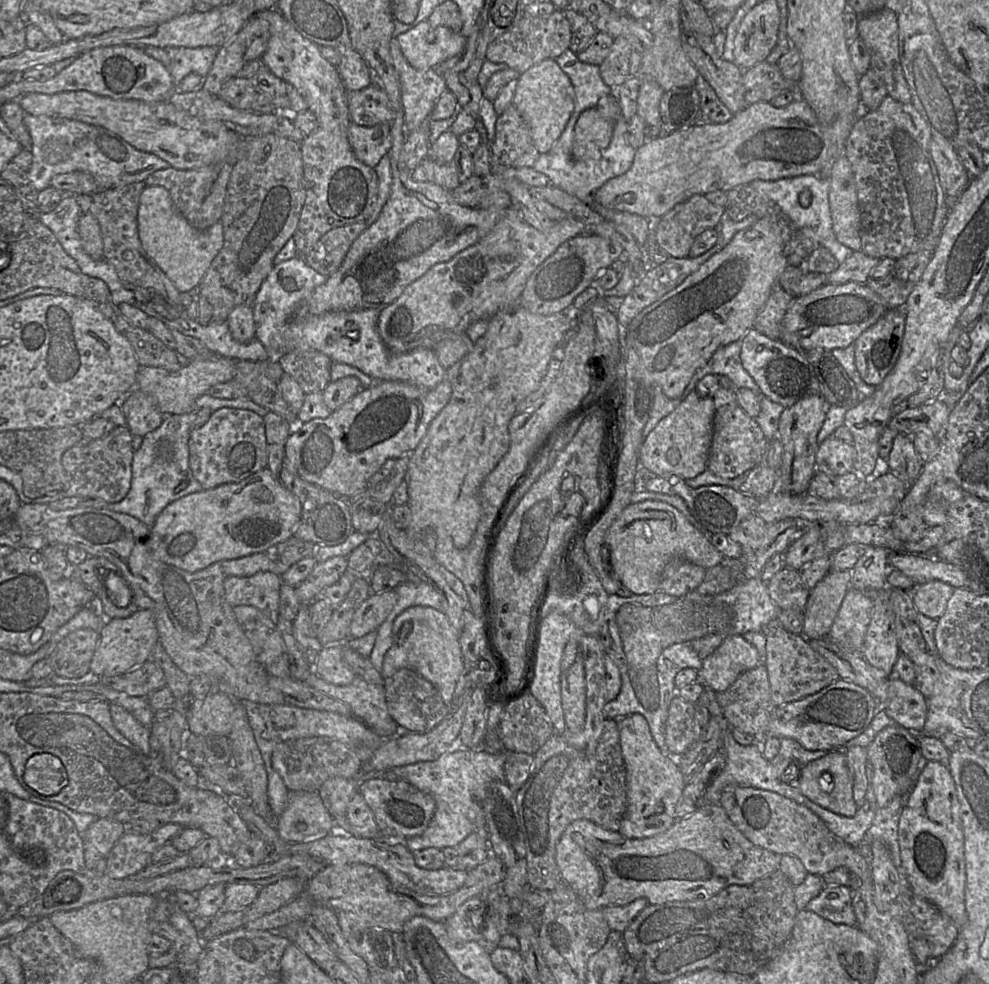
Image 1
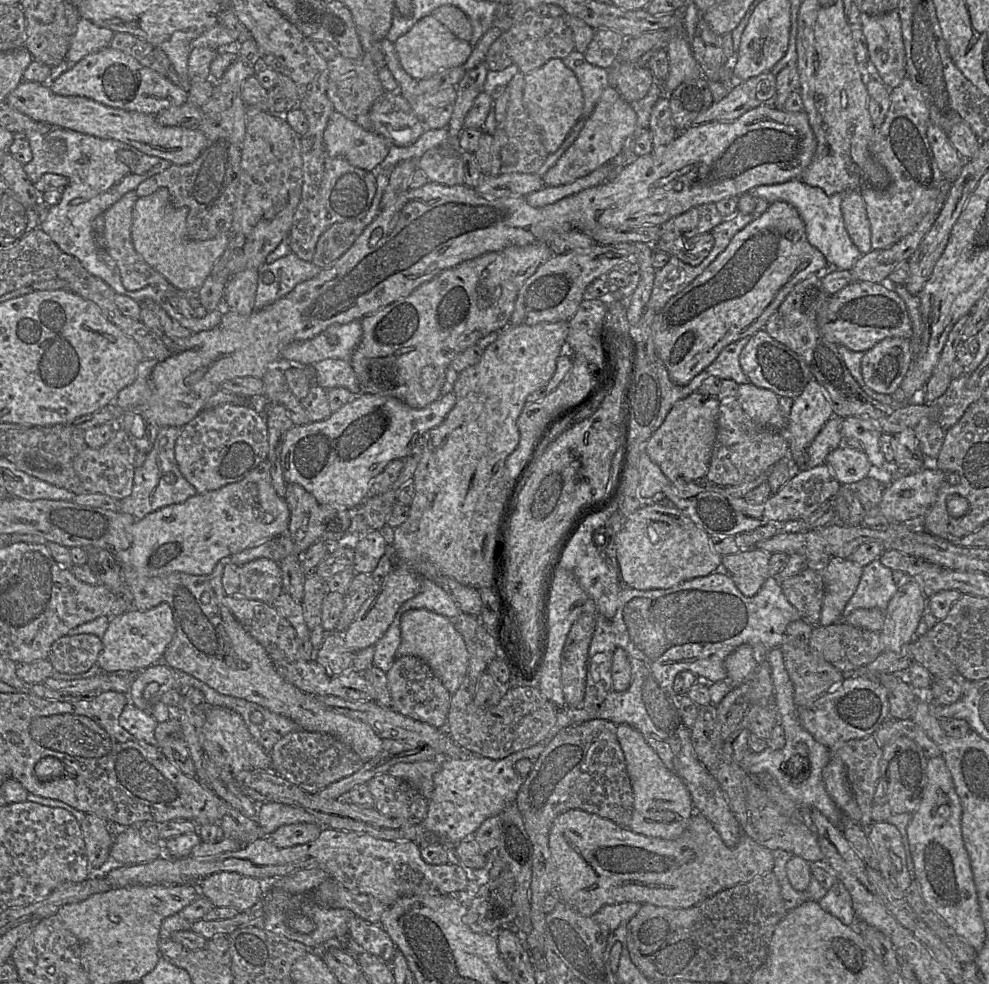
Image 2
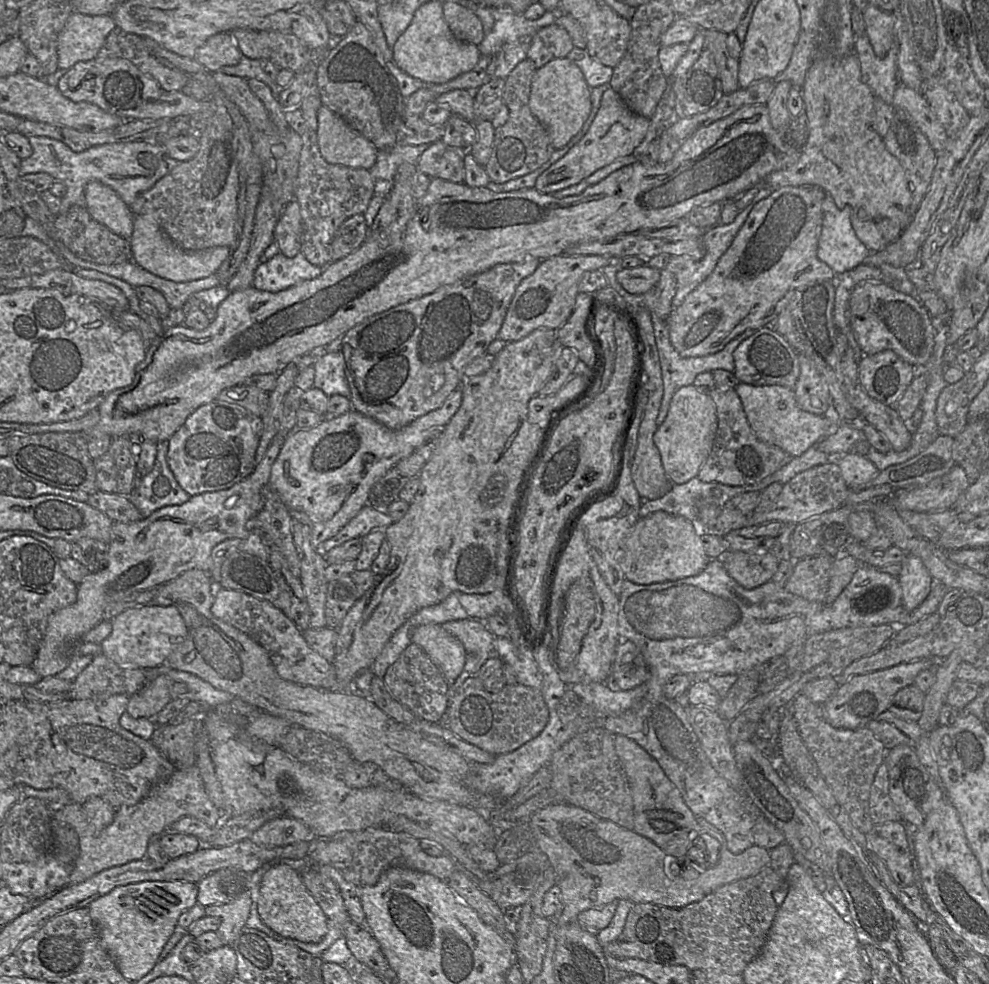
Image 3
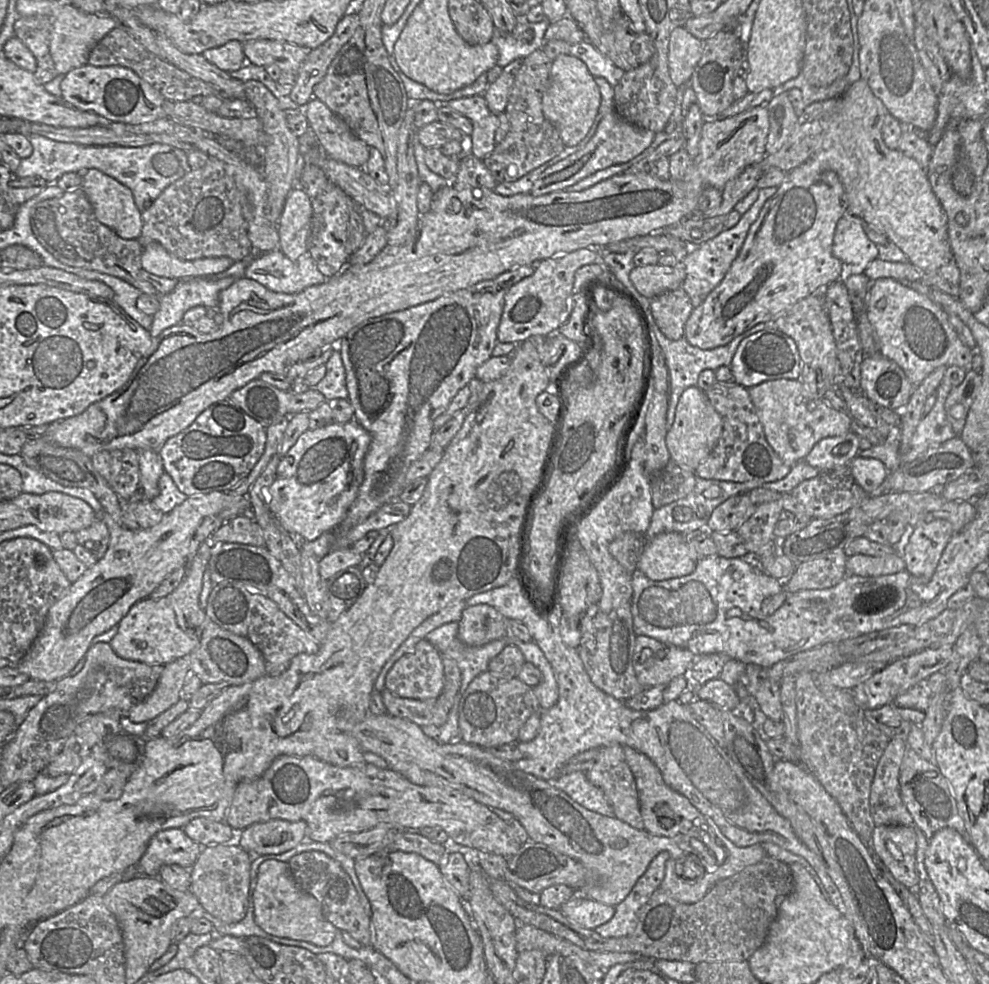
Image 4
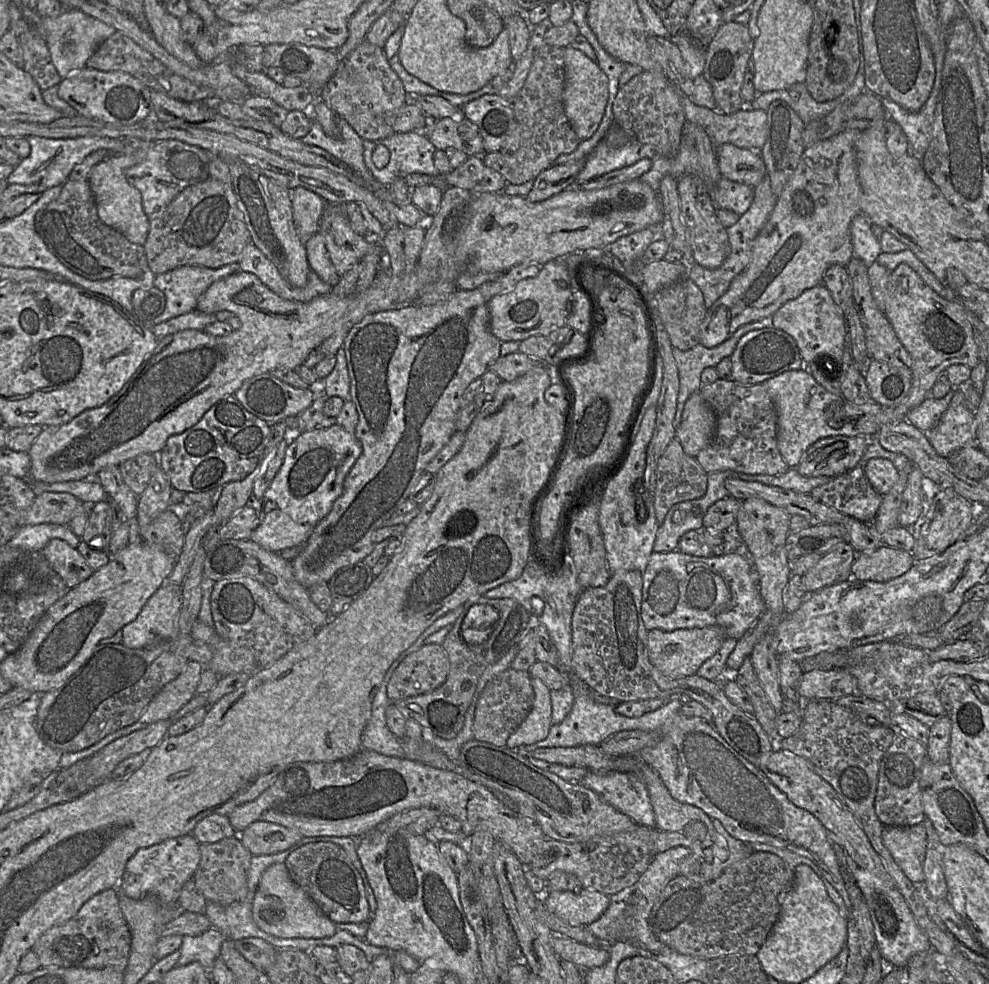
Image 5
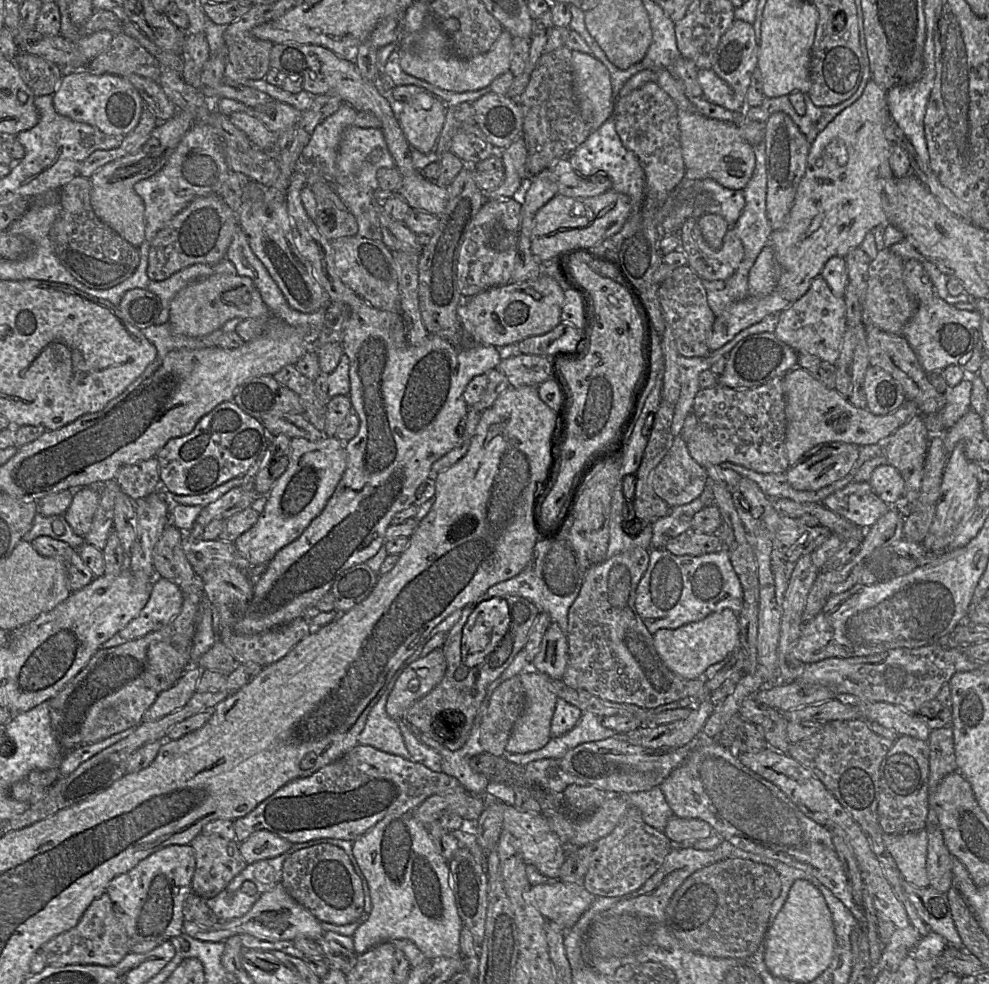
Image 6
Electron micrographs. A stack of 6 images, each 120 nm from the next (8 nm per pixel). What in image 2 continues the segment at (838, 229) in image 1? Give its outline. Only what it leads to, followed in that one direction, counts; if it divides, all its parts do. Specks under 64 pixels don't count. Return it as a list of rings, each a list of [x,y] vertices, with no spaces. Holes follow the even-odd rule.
[[[851,190],[842,194],[844,196],[841,212],[845,228],[859,251],[866,254],[872,250],[871,227],[860,190]]]

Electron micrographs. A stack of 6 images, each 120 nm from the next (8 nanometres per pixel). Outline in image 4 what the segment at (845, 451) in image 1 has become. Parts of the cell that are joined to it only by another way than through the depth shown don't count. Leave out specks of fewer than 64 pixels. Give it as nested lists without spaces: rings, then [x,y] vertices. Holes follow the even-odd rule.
[[[857,455],[850,463],[852,475],[856,482],[868,494],[875,494],[880,490],[889,471],[878,459],[863,458]]]

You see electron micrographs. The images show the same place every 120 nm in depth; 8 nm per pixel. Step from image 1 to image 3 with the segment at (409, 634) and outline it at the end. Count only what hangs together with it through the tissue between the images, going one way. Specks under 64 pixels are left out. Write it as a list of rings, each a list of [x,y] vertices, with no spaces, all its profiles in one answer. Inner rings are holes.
[[[441,625],[417,626],[412,632],[411,641],[425,651],[440,669],[449,685],[462,672],[466,661],[464,646],[456,637],[445,631]]]

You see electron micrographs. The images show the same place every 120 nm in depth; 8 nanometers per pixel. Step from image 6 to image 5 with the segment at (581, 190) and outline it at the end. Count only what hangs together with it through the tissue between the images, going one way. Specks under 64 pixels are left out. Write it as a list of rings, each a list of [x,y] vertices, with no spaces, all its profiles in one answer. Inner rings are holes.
[[[644,158],[631,166],[614,170],[585,183],[574,182],[566,189],[581,189],[588,191],[607,188],[618,183],[639,179],[643,174],[650,170],[651,166],[652,160]]]

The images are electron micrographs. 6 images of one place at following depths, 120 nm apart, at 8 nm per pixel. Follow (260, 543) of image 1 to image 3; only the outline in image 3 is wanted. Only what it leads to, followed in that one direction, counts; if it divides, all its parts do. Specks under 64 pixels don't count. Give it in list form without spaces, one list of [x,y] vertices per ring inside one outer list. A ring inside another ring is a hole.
[[[279,432],[253,472],[229,489],[191,496],[182,505],[165,506],[136,522],[113,522],[106,565],[90,572],[78,584],[74,604],[49,617],[45,635],[31,667],[42,678],[57,675],[68,667],[74,655],[74,646],[82,641],[83,635],[105,620],[105,610],[109,605],[135,592],[158,588],[191,569],[209,573],[212,551],[218,543],[249,536],[249,522],[263,508],[265,487],[268,486],[272,466],[287,435]]]

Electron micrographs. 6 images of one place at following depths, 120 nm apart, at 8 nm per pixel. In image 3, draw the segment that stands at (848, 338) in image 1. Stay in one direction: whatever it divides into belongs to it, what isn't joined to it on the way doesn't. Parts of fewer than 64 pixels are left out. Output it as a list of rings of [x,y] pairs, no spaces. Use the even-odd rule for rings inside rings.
[[[865,282],[852,289],[849,311],[853,335],[863,355],[892,350],[915,369],[929,360],[936,329],[928,310],[917,299],[883,282]]]

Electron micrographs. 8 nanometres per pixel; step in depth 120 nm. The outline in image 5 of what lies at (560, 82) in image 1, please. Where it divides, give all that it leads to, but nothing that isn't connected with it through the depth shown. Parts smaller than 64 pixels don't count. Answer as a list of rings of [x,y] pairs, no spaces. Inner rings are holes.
[[[570,46],[565,47],[564,59],[564,113],[580,141],[584,141],[596,132],[603,117],[608,99],[608,78],[599,68],[598,64],[580,50]]]

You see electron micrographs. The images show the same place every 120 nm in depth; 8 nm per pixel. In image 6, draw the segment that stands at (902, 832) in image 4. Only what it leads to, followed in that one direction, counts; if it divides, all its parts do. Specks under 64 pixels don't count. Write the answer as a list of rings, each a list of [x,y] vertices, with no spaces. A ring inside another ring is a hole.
[[[924,829],[901,835],[884,833],[883,842],[904,881],[917,888],[929,886],[926,870],[928,835]]]

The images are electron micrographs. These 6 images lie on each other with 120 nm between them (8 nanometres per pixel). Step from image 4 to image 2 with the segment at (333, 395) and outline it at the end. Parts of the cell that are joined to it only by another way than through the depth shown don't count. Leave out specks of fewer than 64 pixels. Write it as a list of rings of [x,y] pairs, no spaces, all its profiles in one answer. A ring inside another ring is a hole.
[[[326,359],[313,365],[316,385],[330,390],[344,387],[354,396],[362,394],[356,374],[350,364],[342,359]]]

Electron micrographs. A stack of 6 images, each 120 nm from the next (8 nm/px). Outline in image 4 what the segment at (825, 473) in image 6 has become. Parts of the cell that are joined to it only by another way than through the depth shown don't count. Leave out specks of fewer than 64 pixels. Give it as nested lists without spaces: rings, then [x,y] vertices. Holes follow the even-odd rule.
[[[851,431],[840,436],[823,438],[813,446],[804,460],[820,472],[849,465],[860,451],[859,439]]]

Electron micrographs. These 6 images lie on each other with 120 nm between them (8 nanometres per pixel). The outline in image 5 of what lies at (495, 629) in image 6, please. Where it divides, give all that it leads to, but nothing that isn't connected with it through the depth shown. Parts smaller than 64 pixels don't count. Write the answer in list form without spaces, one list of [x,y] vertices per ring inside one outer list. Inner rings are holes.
[[[489,604],[471,606],[460,627],[461,638],[468,646],[484,643],[492,633],[498,619],[498,611]]]

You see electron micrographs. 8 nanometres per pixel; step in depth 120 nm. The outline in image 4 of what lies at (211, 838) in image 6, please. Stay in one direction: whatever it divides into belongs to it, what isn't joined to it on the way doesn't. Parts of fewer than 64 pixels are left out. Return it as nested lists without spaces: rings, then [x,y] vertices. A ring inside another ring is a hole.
[[[236,841],[203,846],[190,870],[191,891],[200,904],[200,910],[224,923],[241,921],[249,906],[250,870],[253,857]]]

